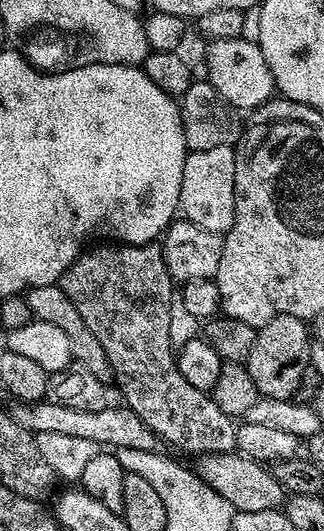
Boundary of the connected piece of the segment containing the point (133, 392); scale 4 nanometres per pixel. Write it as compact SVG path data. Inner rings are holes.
M100 243L97 245L100 245L97 249L90 250L91 248L89 248L87 251L81 252L76 262L60 276L58 283L62 287L62 291L66 291L66 295L70 295L70 303L74 303L74 307L78 307L78 315L82 315L82 320L86 322L86 327L90 327L90 331L94 331L94 339L98 339L98 343L102 343L102 351L106 351L106 359L108 360L111 376L114 381L116 377L117 383L120 384L120 393L124 396L123 404L132 409L134 415L138 415L138 419L142 419L142 423L146 423L146 427L150 427L150 431L155 433L163 444L165 441L166 444L173 445L174 448L181 449L184 453L196 453L195 455L233 452L236 449L237 422L228 417L226 411L222 411L222 407L218 407L218 403L214 403L212 396L205 390L194 387L191 383L186 383L182 371L176 365L177 354L174 352L174 346L170 343L170 307L174 300L174 282L164 262L163 248L156 243L151 245Z

